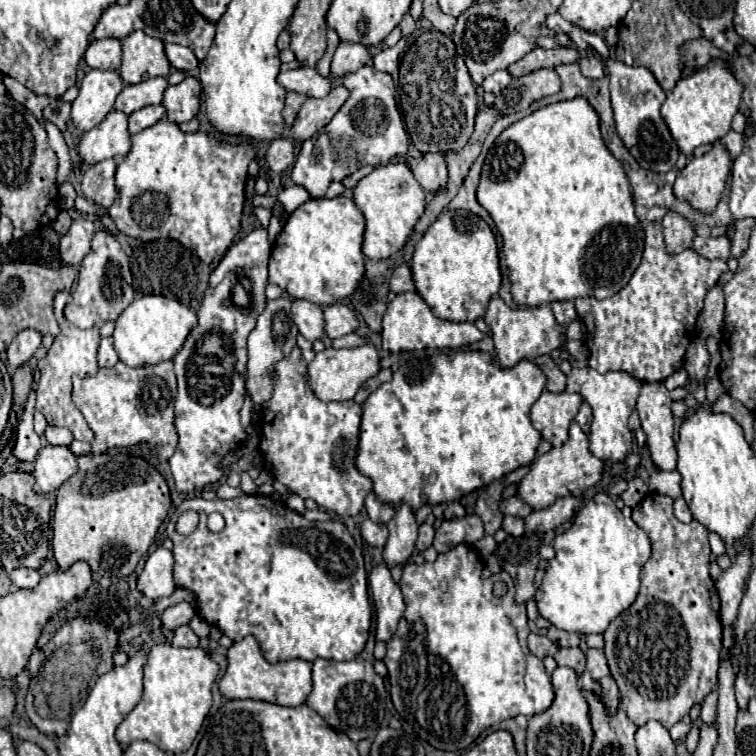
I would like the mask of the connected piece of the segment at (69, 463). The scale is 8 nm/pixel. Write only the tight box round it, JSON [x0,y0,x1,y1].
[34,445,76,495]

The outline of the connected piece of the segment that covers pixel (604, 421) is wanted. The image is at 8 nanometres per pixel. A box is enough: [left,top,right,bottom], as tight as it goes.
[566,367,642,461]

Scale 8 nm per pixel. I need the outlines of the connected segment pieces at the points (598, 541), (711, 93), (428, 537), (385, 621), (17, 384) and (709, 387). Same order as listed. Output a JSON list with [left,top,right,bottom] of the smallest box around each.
[[534,493,650,635],[662,61,744,159],[416,523,434,551],[368,565,404,643],[12,365,32,415],[706,377,726,403]]

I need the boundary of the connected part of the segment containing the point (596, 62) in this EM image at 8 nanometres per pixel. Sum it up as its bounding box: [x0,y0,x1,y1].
[578,55,604,79]

